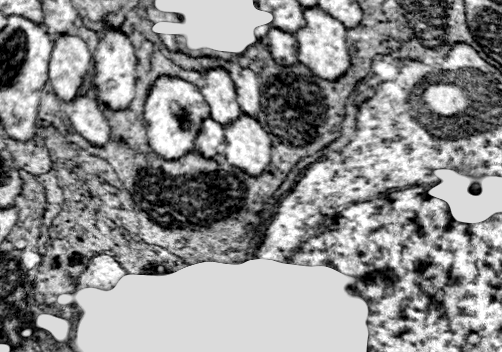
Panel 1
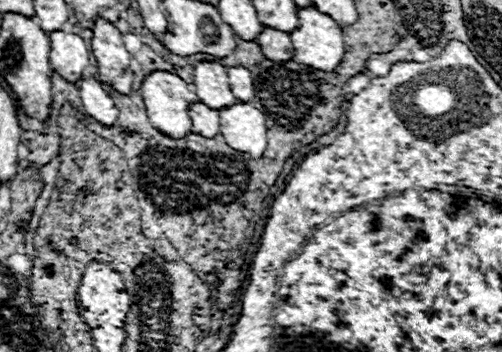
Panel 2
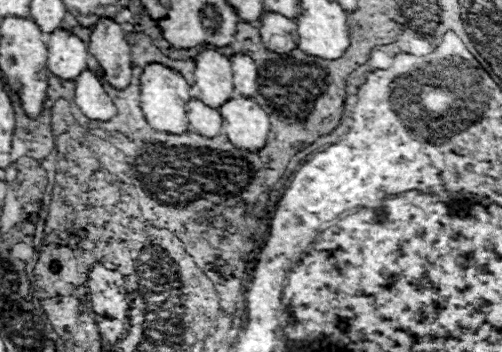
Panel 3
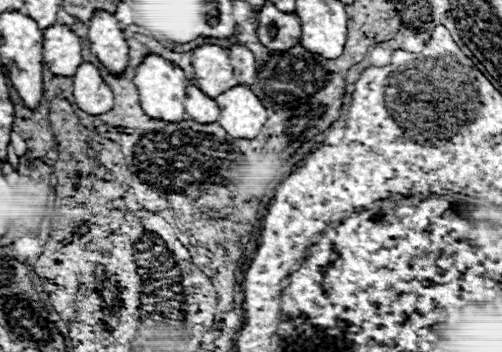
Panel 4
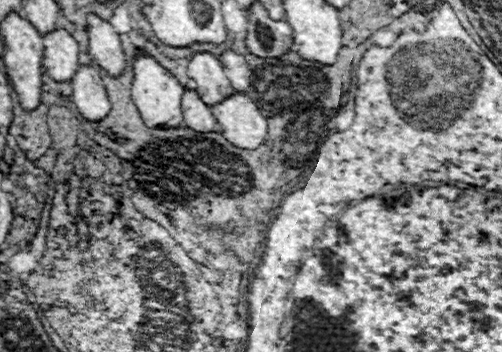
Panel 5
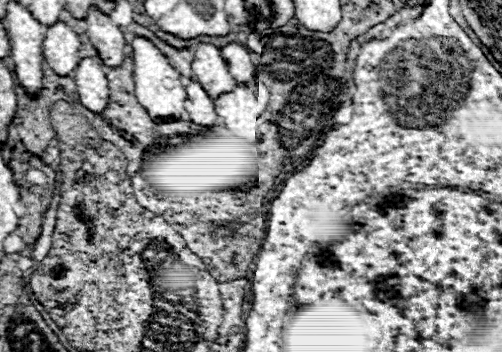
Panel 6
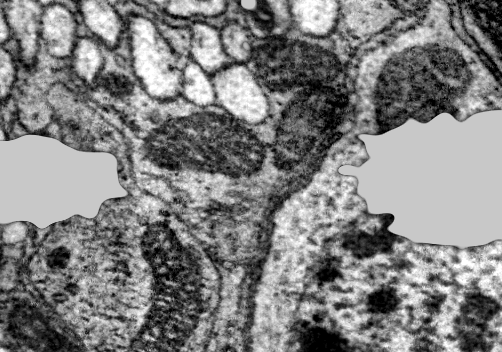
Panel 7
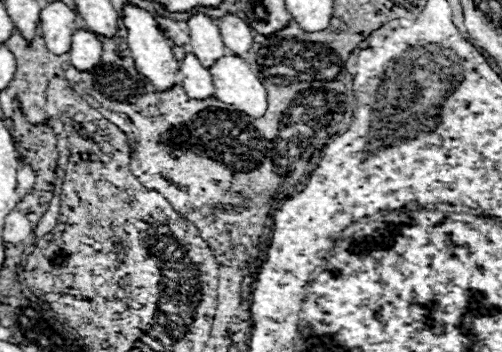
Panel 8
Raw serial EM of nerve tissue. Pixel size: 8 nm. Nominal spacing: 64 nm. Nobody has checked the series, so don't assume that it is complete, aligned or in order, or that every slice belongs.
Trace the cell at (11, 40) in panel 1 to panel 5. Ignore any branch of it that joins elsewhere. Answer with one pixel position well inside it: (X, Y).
(23, 43)

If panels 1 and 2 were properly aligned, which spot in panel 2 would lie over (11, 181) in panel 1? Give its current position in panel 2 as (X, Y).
(8, 179)

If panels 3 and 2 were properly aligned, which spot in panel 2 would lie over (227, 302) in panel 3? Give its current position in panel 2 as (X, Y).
(223, 302)

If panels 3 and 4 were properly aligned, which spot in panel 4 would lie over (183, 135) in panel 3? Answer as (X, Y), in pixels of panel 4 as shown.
(180, 132)

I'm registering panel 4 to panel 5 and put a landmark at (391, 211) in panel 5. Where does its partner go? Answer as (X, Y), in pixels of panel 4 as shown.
(383, 225)

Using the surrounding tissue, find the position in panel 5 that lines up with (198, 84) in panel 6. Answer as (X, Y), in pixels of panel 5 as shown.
(194, 83)

